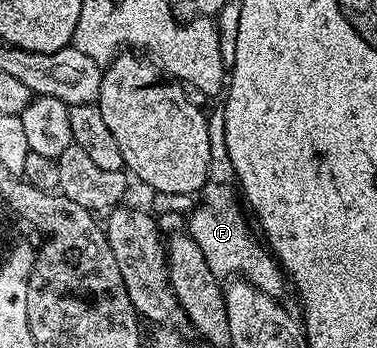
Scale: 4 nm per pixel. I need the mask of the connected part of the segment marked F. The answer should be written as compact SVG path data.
M215 110L215 113L210 113L207 116L207 125L209 126L209 154L211 155L209 179L201 193L203 201L192 210L191 216L189 214L186 231L201 248L201 254L205 254L205 262L209 264L209 270L215 277L246 278L254 288L260 288L265 294L276 298L282 297L282 292L288 291L288 281L275 257L257 239L236 189L232 185L232 189L227 185L235 180L235 171L233 162L229 162L229 146L225 146L225 114L223 111Z

